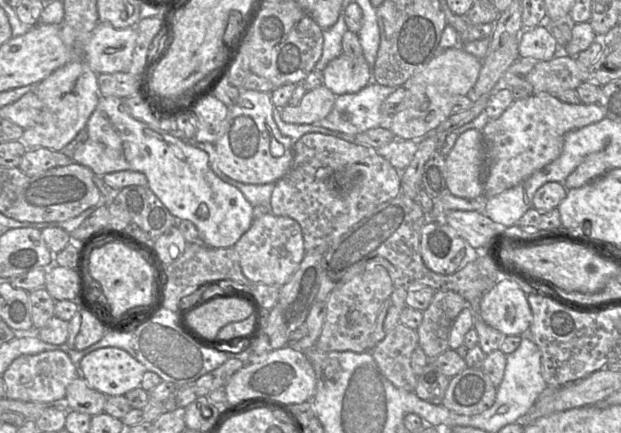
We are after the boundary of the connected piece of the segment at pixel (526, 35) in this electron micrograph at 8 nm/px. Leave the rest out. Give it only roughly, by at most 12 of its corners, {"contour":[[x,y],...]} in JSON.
{"contour":[[544,24],[523,29],[519,57],[549,61],[559,44]]}

